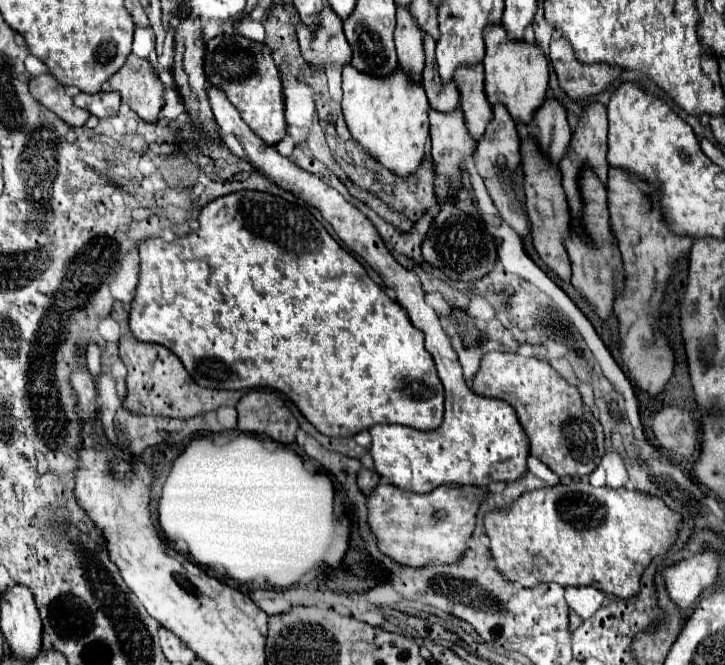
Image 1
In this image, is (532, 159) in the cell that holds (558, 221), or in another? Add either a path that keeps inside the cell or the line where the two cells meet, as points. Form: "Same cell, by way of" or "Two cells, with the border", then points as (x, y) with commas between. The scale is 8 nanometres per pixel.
Same cell, by way of (556, 203), (540, 181)

